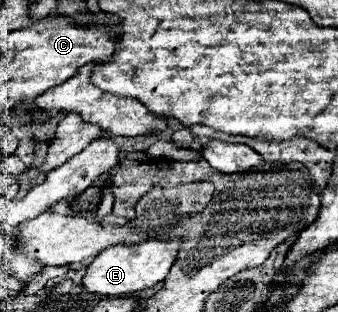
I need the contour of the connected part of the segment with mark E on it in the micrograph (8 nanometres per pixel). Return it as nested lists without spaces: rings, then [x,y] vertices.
[[[178,238],[170,242],[160,240],[148,240],[138,246],[110,246],[102,250],[94,262],[86,268],[86,274],[82,278],[82,286],[90,294],[98,296],[130,296],[138,290],[152,288],[154,284],[162,282],[170,270],[170,266],[176,260],[178,252]]]

